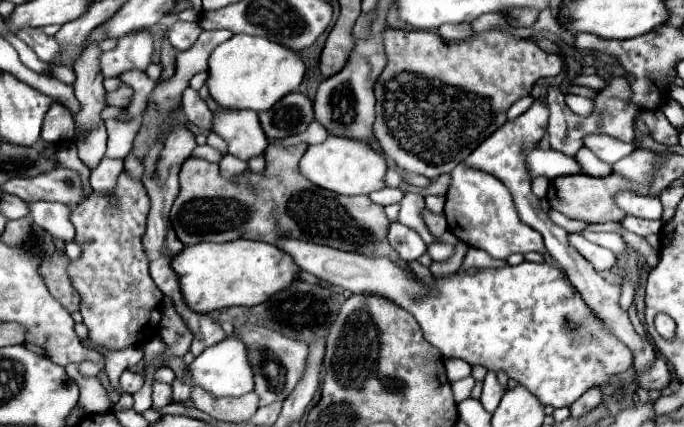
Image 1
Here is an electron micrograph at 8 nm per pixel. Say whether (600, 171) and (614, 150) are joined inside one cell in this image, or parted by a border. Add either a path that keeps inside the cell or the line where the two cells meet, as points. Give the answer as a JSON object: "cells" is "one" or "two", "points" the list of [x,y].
{"cells":"two","points":[[583,145],[590,149],[601,162],[609,163],[611,166]]}

